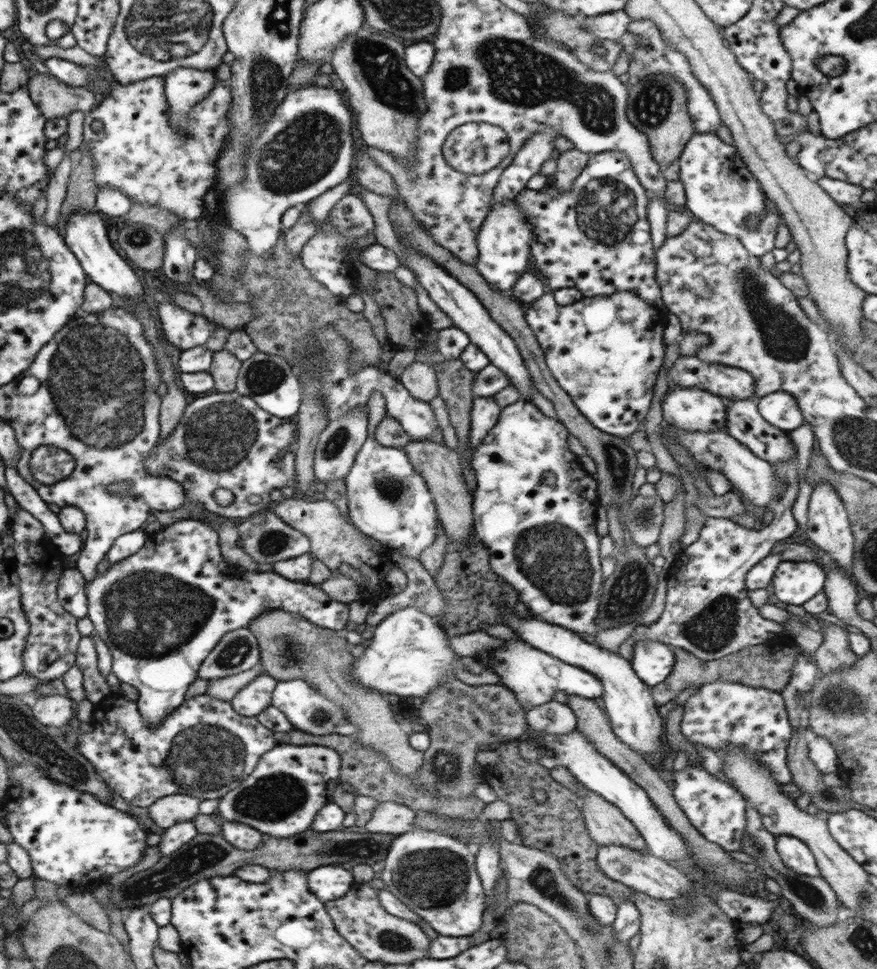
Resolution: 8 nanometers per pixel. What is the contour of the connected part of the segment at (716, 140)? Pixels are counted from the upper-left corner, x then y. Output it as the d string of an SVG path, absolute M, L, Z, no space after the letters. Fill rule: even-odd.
M694 133L684 145L678 164L679 181L684 186L687 199L684 208L690 210L696 219L736 238L752 256L762 257L775 248L780 220L774 212L766 210L765 192L735 146L722 141L716 133ZM752 216L760 217L757 227L750 227L744 222Z

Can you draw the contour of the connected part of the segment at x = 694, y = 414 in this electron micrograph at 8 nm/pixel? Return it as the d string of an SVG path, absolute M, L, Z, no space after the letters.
M677 387L662 401L664 422L684 430L710 432L725 429L727 408L724 400L699 388Z

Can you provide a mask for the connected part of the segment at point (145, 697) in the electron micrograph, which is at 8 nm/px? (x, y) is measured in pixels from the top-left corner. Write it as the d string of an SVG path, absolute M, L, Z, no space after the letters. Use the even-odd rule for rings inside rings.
M196 519L179 520L171 525L165 526L160 531L154 532L153 535L148 537L146 546L144 546L142 550L127 559L121 560L121 562L111 564L108 570L103 574L98 574L97 572L94 580L86 583L85 589L88 601L87 617L93 622L99 637L108 645L113 661L112 672L121 683L126 683L138 690L139 698L135 702L139 705L140 715L144 717L144 723L146 723L148 727L156 728L158 728L158 725L160 725L168 715L174 713L174 711L187 700L187 692L191 689L191 685L199 679L198 670L200 670L200 666L202 666L208 654L212 653L212 650L214 650L218 642L220 642L220 639L227 632L232 632L237 628L248 628L249 624L259 618L261 614L265 614L267 610L281 610L288 614L303 616L312 624L320 625L322 628L328 628L342 633L347 626L349 613L348 603L341 603L340 601L334 600L327 592L317 588L316 585L310 582L288 580L276 574L274 571L251 573L245 570L242 574L238 574L238 570L236 570L234 566L228 566L228 564L224 562L224 558L222 558L222 554L220 554L220 546L218 546L218 534L216 534L208 524L196 522Z

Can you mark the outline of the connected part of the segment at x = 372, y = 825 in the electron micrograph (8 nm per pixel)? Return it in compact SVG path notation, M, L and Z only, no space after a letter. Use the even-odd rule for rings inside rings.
M380 801L362 830L393 835L410 832L417 828L415 826L416 815L416 811L402 804Z

